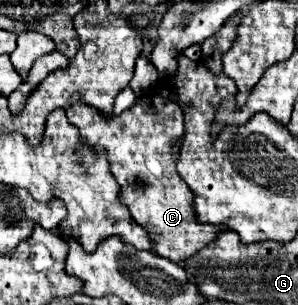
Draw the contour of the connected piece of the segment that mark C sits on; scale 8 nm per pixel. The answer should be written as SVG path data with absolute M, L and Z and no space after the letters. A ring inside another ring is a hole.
M145 96L139 98L139 102L129 110L113 116L113 120L97 116L97 110L85 108L85 104L73 104L73 108L67 108L65 112L69 122L79 128L81 138L87 144L107 150L111 172L121 186L121 200L129 206L133 220L149 228L149 236L157 240L157 248L153 250L159 256L181 264L223 232L221 226L203 224L197 220L193 208L195 194L175 168L179 149L171 144L181 138L185 130L183 110L177 102L163 96ZM153 148L158 148L155 156ZM137 178L145 180L145 188L137 188L137 184L133 184Z

